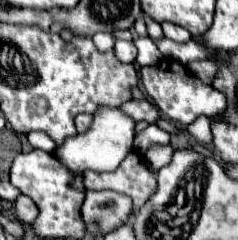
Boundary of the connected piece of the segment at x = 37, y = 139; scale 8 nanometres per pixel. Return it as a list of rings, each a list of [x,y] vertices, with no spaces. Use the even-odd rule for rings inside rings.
[[[30,132],[28,134],[28,142],[32,148],[38,148],[38,150],[44,150],[44,152],[52,152],[56,148],[54,140],[48,136],[48,134],[42,134],[42,132]]]

